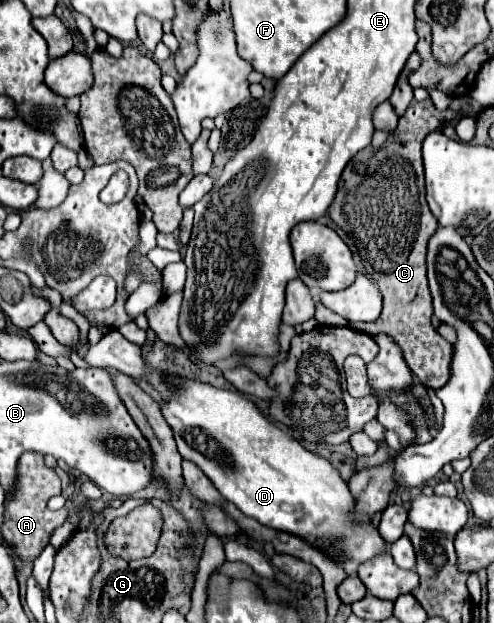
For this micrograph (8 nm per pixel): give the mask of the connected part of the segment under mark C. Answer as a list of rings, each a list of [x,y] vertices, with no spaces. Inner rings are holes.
[[[432,99],[412,101],[382,149],[366,147],[350,159],[340,177],[338,193],[328,207],[332,221],[356,243],[362,267],[384,295],[384,309],[376,321],[350,322],[349,327],[370,335],[384,333],[392,337],[392,341],[402,349],[410,371],[432,389],[440,389],[450,379],[454,347],[440,337],[430,323],[432,297],[426,279],[426,243],[438,229],[438,221],[424,199],[422,141],[428,133],[438,131],[444,121],[458,117],[460,115],[450,109],[438,111]]]

